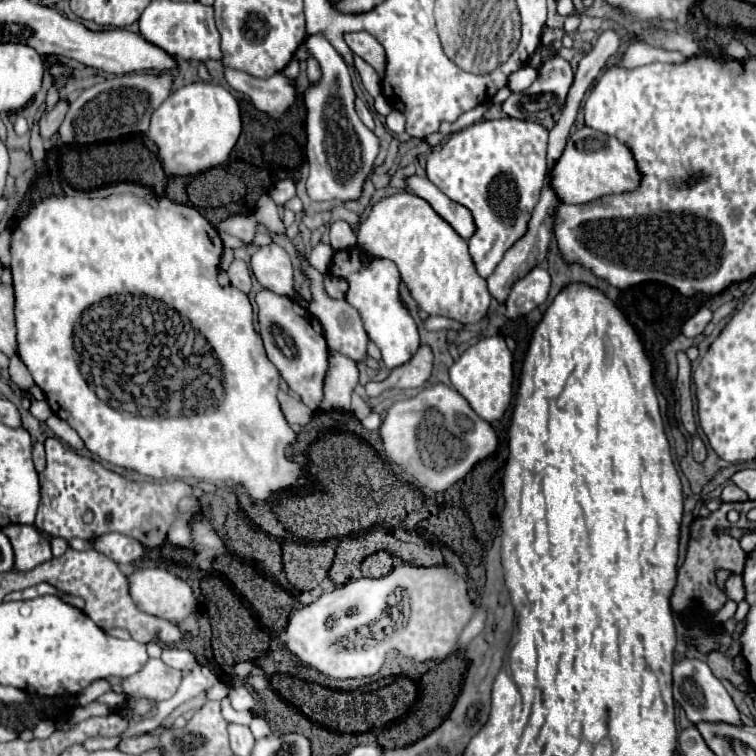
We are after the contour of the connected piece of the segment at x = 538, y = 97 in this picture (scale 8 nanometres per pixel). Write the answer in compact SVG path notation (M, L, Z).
M557 55L541 67L535 83L527 91L513 93L503 103L503 111L515 119L543 121L563 109L571 83L573 69L569 61Z

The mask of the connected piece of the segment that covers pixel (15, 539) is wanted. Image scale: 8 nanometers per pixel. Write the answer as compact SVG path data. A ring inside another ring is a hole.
M7 525L3 533L11 541L17 571L35 569L53 557L49 541L33 525Z

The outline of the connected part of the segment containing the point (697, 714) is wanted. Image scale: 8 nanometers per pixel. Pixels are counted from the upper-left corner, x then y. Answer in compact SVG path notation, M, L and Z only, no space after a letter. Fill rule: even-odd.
M681 659L673 665L673 699L685 709L687 717L693 723L699 721L725 721L731 725L741 725L739 711L729 697L727 689L721 685L721 681L711 673L709 665L701 659Z

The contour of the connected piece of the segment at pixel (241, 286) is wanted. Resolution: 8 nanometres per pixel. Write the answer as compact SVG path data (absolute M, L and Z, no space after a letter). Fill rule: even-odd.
M235 259L235 261L229 265L227 275L229 275L233 287L237 287L237 289L243 291L243 293L249 293L249 291L251 291L251 271L249 271L249 265L247 265L245 261Z

